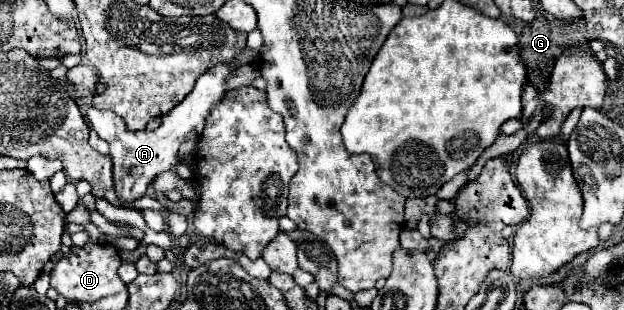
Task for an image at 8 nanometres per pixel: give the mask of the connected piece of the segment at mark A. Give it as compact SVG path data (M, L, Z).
M219 65L219 67L213 67L209 73L205 73L201 79L197 79L195 89L185 97L185 101L181 105L177 105L165 117L161 117L161 125L155 131L135 131L133 133L125 127L125 121L119 115L115 115L113 111L99 111L95 107L87 109L91 127L99 133L101 139L105 139L109 143L109 157L113 161L113 183L115 183L113 189L121 201L131 203L131 201L143 197L147 193L147 189L151 187L151 183L155 181L157 173L163 173L163 171L175 171L181 179L193 177L193 166L188 162L183 163L177 155L179 145L183 141L201 137L205 117L211 113L213 105L217 105L217 101L221 101L221 97L225 95L223 93L225 79L235 69L237 69L237 65Z

